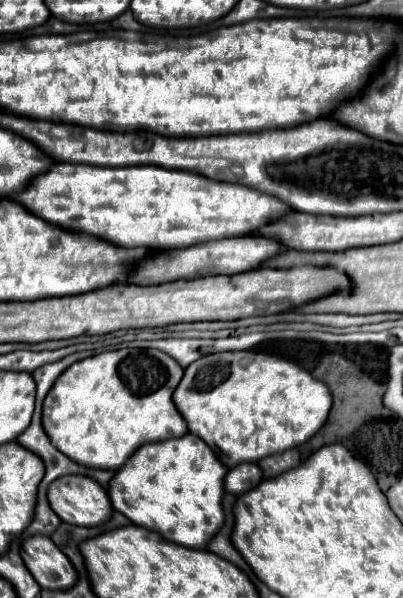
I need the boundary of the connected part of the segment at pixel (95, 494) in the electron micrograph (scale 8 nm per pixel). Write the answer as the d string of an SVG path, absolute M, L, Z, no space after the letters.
M65 475L49 485L51 509L71 525L97 527L111 519L109 493L91 477Z

